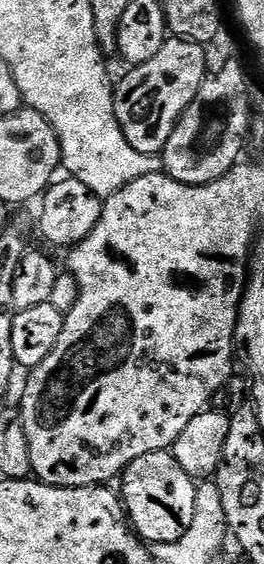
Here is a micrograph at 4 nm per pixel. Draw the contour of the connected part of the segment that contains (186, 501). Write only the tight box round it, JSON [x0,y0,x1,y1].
[119,451,198,543]

